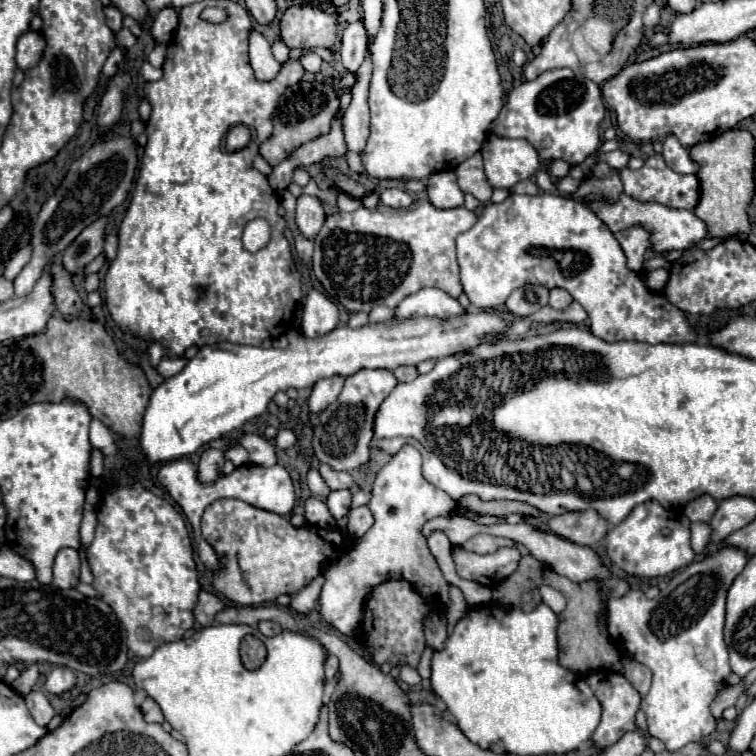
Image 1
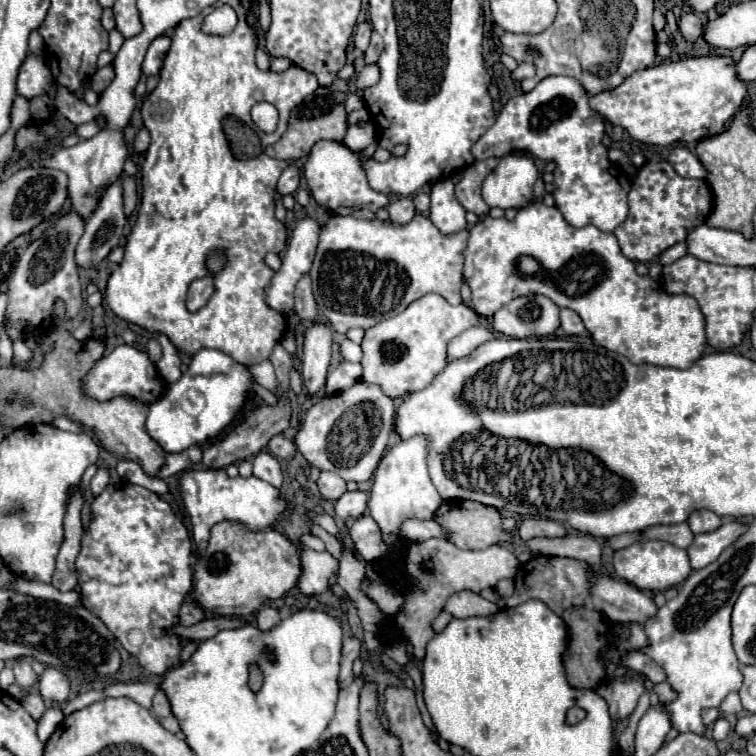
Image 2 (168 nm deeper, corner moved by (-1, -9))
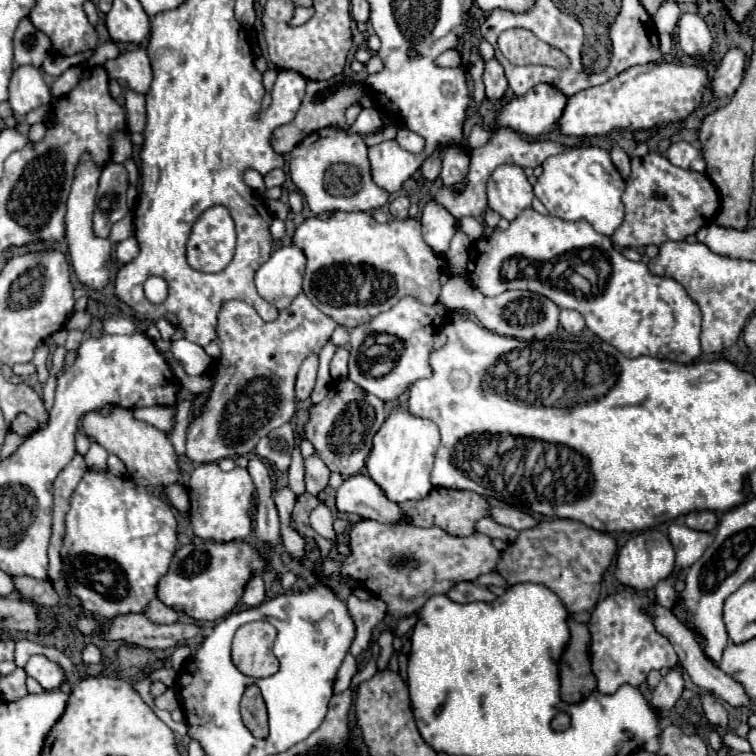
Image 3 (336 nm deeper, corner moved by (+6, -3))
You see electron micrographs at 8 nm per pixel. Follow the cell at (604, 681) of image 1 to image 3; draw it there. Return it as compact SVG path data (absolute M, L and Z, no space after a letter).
M628 590L616 592L606 600L598 602L592 618L590 618L590 634L592 634L592 672L598 680L598 692L614 694L620 686L642 686L650 670L674 668L678 664L678 656L672 650L670 642L656 632L650 616L642 612L652 600L636 596Z

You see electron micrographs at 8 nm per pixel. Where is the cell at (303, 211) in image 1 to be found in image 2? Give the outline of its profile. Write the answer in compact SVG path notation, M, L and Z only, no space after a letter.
M305 218L305 220L299 220L297 226L293 228L293 232L289 234L289 240L287 240L287 248L283 252L283 260L281 260L281 268L275 272L275 276L271 278L269 286L265 288L265 302L277 310L279 314L283 314L285 318L289 318L293 314L293 306L295 306L295 286L297 282L309 274L311 270L311 262L313 262L313 256L315 256L315 248L317 248L317 242L319 242L319 224L313 220L313 218Z

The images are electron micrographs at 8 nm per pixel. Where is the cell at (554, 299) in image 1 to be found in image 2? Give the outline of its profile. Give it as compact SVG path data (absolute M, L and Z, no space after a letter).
M569 308L561 310L561 328L569 336L579 336L585 332L585 324L583 324L583 320L579 320L579 314Z

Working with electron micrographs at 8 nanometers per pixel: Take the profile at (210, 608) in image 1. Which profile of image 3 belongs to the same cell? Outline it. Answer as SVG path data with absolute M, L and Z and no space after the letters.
M158 598L152 600L152 606L150 606L144 614L146 614L152 622L156 622L156 624L172 624L172 622L176 622L176 620L180 618L180 612L178 612L178 610L166 606L166 604L160 602Z

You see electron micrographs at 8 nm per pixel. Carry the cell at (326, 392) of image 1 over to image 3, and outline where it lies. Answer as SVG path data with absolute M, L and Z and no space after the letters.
M338 348L330 362L330 374L334 380L344 380L348 376L348 352L344 348Z

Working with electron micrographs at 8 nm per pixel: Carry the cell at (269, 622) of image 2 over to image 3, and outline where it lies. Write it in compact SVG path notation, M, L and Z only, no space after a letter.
M254 576L248 586L244 588L244 596L242 602L246 606L260 606L264 602L264 582L260 576Z

